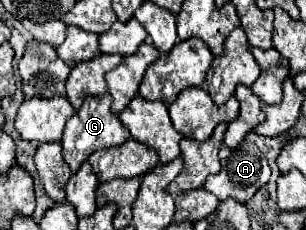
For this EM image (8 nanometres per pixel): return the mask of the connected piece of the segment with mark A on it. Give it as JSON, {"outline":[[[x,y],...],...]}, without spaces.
{"outline":[[[244,142],[236,148],[220,148],[222,170],[208,176],[204,188],[218,196],[218,200],[234,198],[240,202],[250,200],[270,178],[270,166],[256,144]]]}

